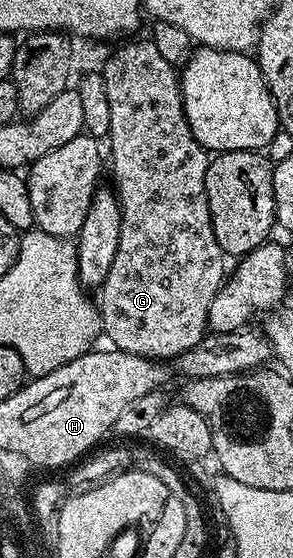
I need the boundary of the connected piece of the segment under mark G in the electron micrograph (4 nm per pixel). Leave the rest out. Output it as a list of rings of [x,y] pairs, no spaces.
[[[141,39],[138,43],[129,43],[112,52],[103,64],[103,74],[107,87],[108,104],[111,107],[111,125],[107,136],[107,155],[113,158],[113,183],[117,199],[121,203],[121,232],[119,233],[119,250],[115,252],[115,261],[111,265],[111,273],[107,273],[107,281],[99,288],[99,310],[101,313],[101,326],[104,338],[109,338],[118,351],[135,353],[144,359],[158,361],[173,361],[187,349],[199,345],[199,341],[207,333],[209,325],[209,310],[211,301],[215,301],[217,292],[221,290],[222,283],[227,278],[225,262],[227,256],[219,241],[215,241],[215,229],[211,225],[211,213],[207,205],[207,189],[205,188],[205,174],[209,168],[210,152],[195,141],[191,133],[191,125],[187,125],[187,117],[181,100],[181,85],[179,71],[176,66],[168,63],[166,58],[148,39]]]

